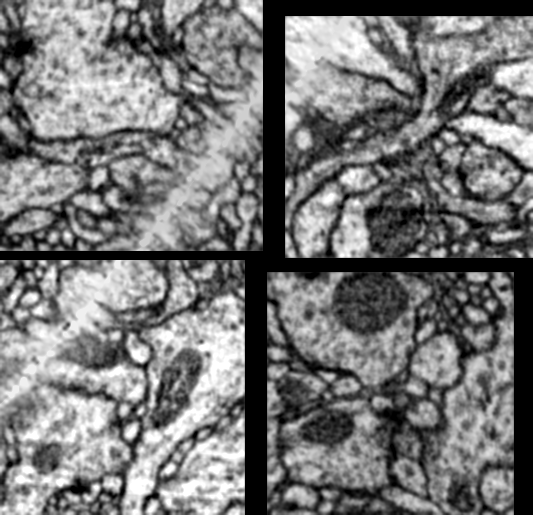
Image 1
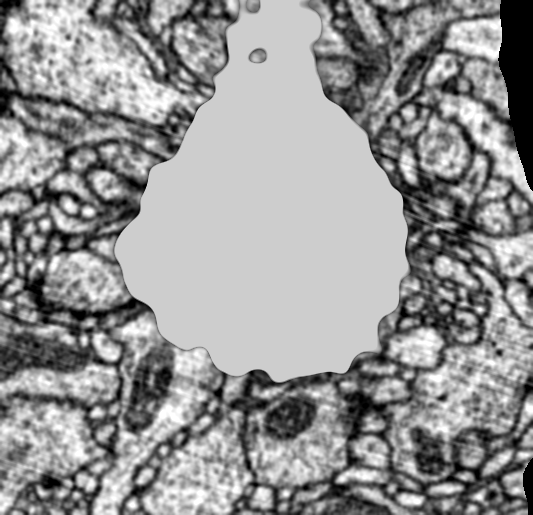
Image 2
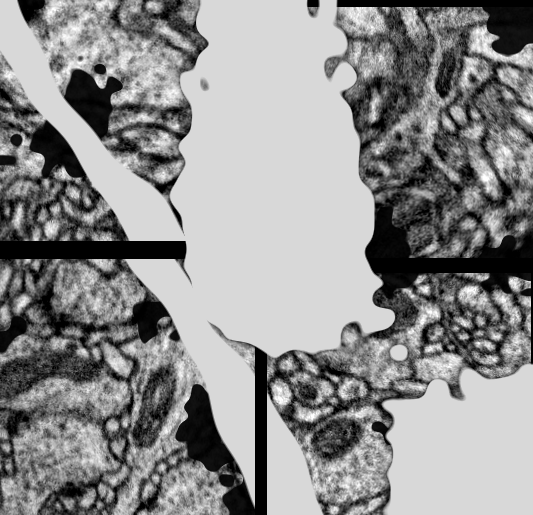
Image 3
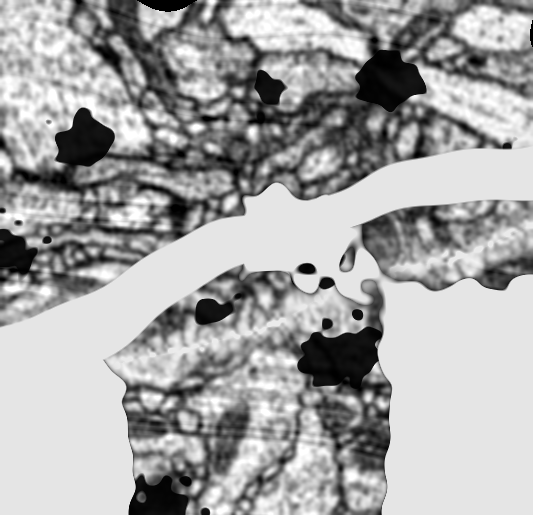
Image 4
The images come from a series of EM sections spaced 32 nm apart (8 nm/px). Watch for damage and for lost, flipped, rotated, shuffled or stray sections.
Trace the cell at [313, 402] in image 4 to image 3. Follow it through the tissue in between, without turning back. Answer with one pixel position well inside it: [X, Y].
[290, 364]

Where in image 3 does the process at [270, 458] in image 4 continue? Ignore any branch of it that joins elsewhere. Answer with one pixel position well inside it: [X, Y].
[175, 380]

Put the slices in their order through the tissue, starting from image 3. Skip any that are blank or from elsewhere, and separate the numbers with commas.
3, 2, 1, 4

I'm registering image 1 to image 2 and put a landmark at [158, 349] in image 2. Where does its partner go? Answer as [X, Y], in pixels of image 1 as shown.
[185, 357]

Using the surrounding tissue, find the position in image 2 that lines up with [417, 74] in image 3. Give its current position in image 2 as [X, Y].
[376, 80]

